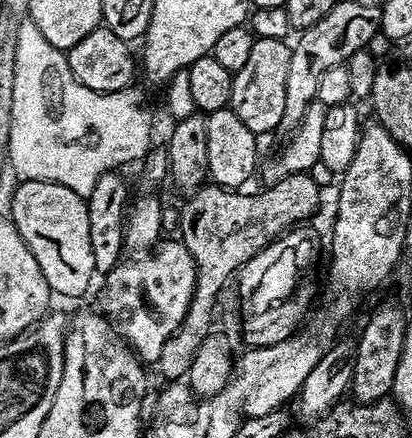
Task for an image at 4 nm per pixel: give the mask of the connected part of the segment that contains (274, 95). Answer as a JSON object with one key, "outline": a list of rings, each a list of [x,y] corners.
{"outline":[[[254,37],[251,57],[247,64],[233,75],[233,91],[229,106],[251,128],[251,132],[264,136],[268,130],[277,130],[283,120],[283,108],[287,100],[287,67],[291,65],[292,45],[286,39],[267,40]]]}

